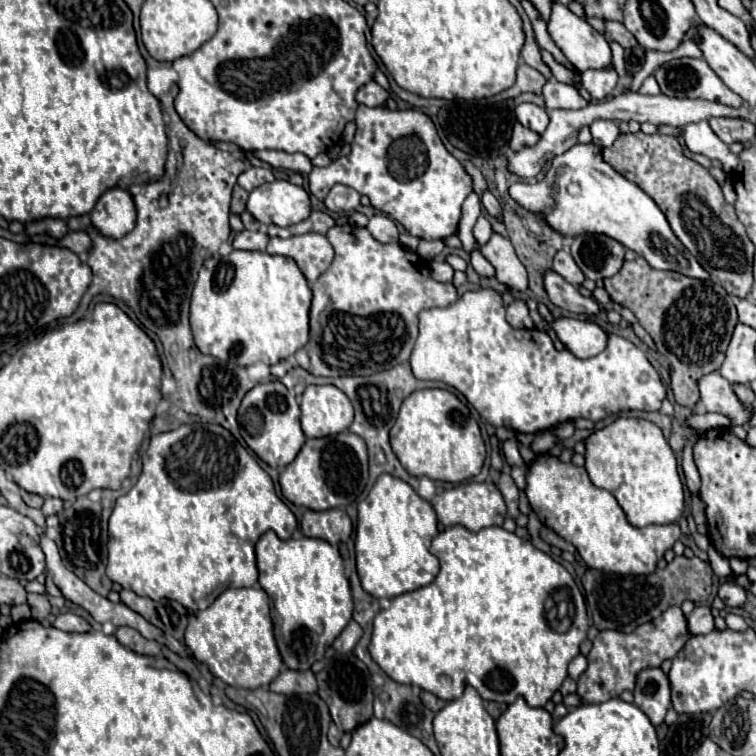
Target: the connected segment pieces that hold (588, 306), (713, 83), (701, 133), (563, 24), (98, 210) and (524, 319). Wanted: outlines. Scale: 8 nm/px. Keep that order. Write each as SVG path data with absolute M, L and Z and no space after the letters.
M545 269L543 271L543 287L547 297L551 299L553 305L571 311L575 315L595 315L599 311L599 305L595 303L595 299L583 297L579 293L577 285L567 283L559 273L555 273L553 269Z
M673 59L655 71L655 79L671 97L699 97L727 107L743 105L743 99L715 75L705 59Z
M699 121L699 123L689 123L685 125L685 135L683 135L687 147L693 153L703 153L709 159L719 159L723 165L723 171L733 173L737 163L739 163L739 155L729 151L729 145L723 143L713 129L709 127L707 121Z
M553 1L547 29L557 47L581 73L587 69L613 69L613 55L607 39L565 5Z
M113 187L107 189L91 211L91 223L101 235L119 239L133 229L137 221L137 211L133 197L127 189Z
M513 301L507 305L507 321L515 329L533 329L533 321L529 317L529 307L525 301Z

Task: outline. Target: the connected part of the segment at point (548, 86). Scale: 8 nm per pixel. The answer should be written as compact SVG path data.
M549 79L543 85L543 99L549 111L553 109L583 109L587 101L577 93L575 87L567 83L559 83L557 79Z

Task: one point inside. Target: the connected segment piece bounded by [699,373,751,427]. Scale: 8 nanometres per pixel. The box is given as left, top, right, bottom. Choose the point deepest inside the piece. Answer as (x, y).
(717, 395)

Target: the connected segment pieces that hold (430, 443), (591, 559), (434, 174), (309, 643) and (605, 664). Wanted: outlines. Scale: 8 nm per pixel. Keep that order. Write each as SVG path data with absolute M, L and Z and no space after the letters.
M421 389L401 403L399 417L391 429L391 447L409 475L449 483L461 483L479 475L487 453L477 419L447 389Z
M537 455L527 467L527 499L539 521L553 529L559 537L577 547L583 561L601 571L619 575L645 575L653 573L657 561L679 539L679 525L649 525L643 529L633 527L617 499L591 483L585 467L563 463L555 455Z
M359 105L355 115L357 131L351 143L351 153L347 157L335 159L329 167L313 167L309 173L309 189L317 199L325 199L329 189L337 183L353 187L357 193L367 195L371 205L391 219L399 221L411 235L419 239L443 239L457 233L461 219L461 205L473 189L473 179L465 171L459 159L455 159L439 139L433 121L417 109L387 109L387 107L367 107Z
M273 531L261 535L255 545L255 555L259 585L267 591L283 621L279 629L283 637L277 637L281 657L289 669L311 669L315 661L323 659L325 649L351 621L353 601L343 559L327 541L311 537L283 541Z
M669 607L661 617L639 625L633 633L609 629L601 631L587 655L589 667L577 679L577 695L581 697L581 703L601 703L619 697L625 689L631 691L641 669L659 667L665 659L673 659L689 637L691 635L687 633L687 619L679 607Z

